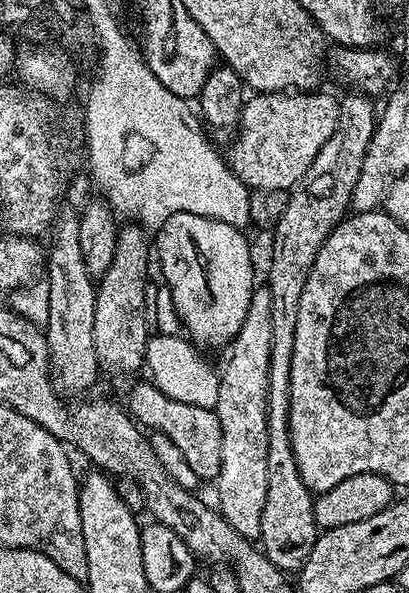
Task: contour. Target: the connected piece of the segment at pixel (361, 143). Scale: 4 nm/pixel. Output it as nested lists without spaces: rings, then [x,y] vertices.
[[[352,91],[349,97],[339,98],[340,114],[338,127],[334,127],[334,135],[322,143],[322,151],[314,158],[314,163],[306,167],[306,175],[293,185],[286,203],[286,211],[282,211],[282,219],[278,219],[276,228],[271,230],[272,254],[268,257],[268,281],[266,288],[270,291],[270,319],[272,320],[273,338],[270,342],[270,375],[268,376],[268,398],[266,399],[266,507],[262,507],[262,531],[258,541],[262,552],[274,563],[274,567],[285,571],[299,571],[306,563],[310,551],[318,536],[318,526],[314,519],[314,495],[302,483],[298,475],[298,465],[294,463],[294,453],[290,447],[290,431],[288,430],[288,412],[290,411],[290,359],[294,353],[294,327],[298,323],[298,299],[302,295],[302,287],[306,287],[306,279],[310,275],[310,267],[326,239],[332,234],[332,228],[339,225],[349,212],[354,187],[358,183],[358,175],[362,175],[362,163],[366,159],[368,145],[376,130],[378,109],[372,106],[373,98],[359,91]]]

